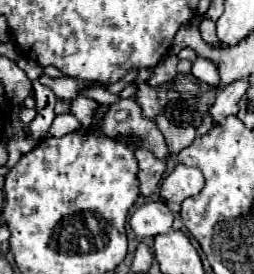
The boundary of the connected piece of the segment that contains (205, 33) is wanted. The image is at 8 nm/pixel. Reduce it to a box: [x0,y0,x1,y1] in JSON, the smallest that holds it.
[199,17,219,45]

